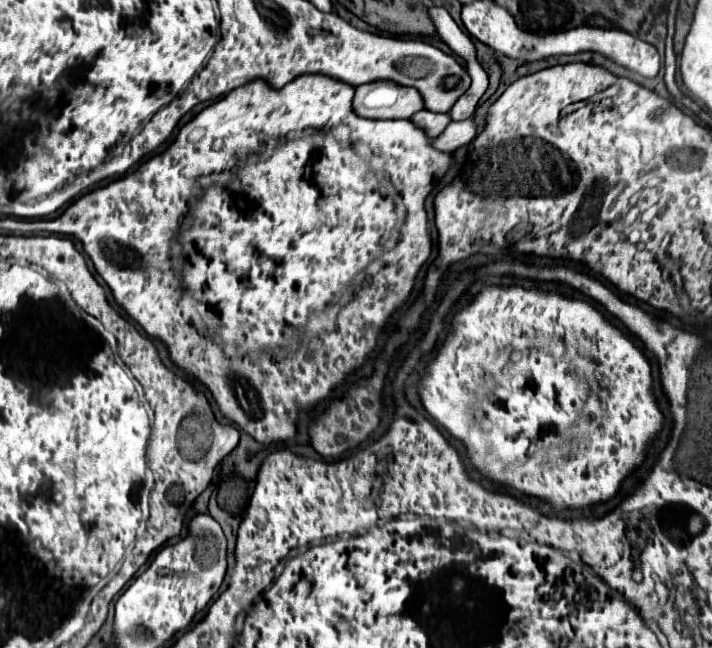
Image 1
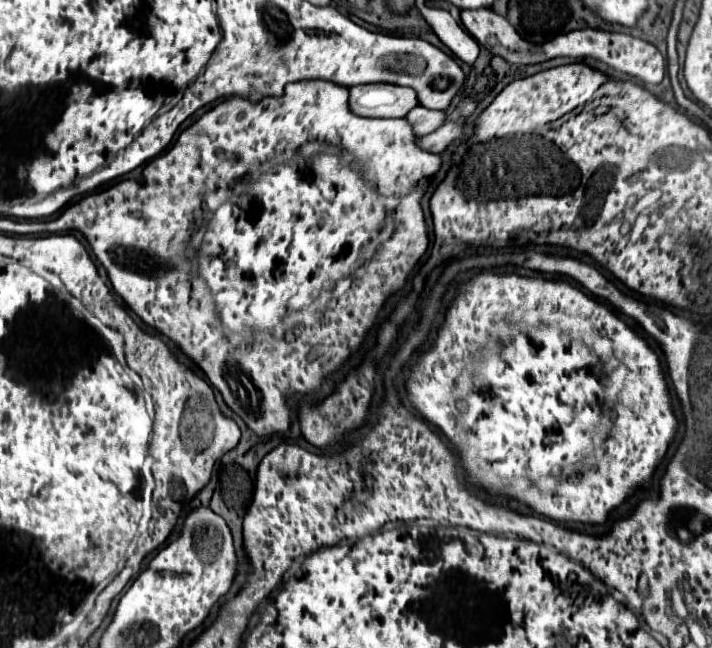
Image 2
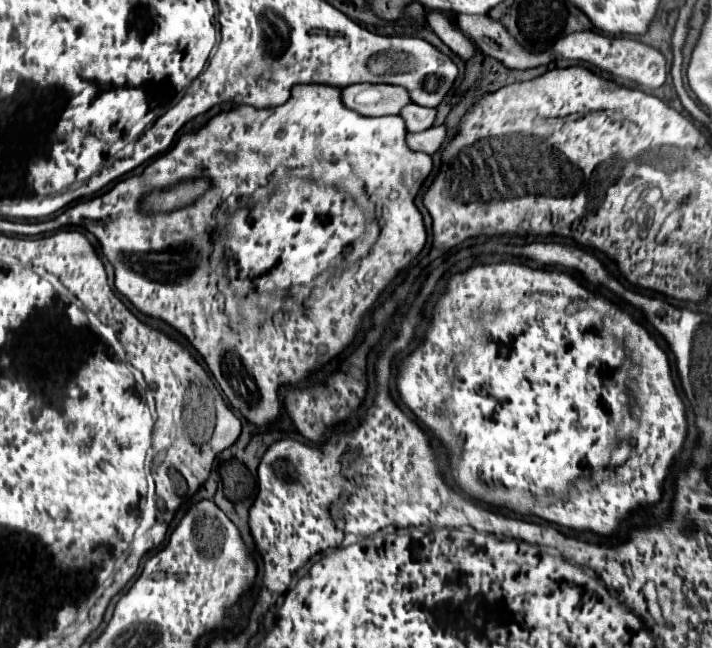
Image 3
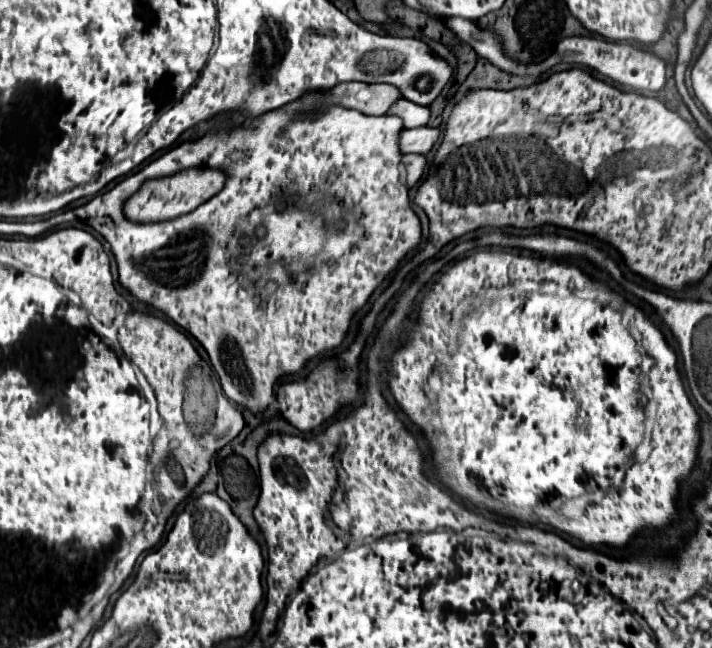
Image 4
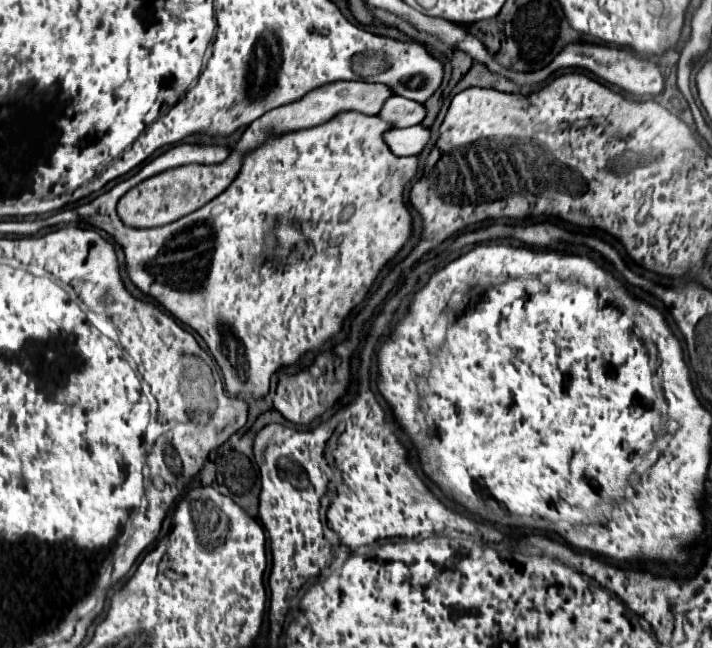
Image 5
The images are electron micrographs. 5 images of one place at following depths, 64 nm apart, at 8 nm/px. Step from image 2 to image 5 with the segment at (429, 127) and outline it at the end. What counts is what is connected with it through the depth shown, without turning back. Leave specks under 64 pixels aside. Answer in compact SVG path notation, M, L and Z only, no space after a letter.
M402 96L388 98L388 102L384 104L384 108L380 112L380 118L394 124L394 128L416 126L424 120L424 116L426 116L424 104L418 104L414 100L402 98Z

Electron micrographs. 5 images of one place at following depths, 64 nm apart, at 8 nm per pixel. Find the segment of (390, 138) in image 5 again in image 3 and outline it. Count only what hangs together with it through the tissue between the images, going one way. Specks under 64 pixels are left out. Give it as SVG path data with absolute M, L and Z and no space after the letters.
M434 126L434 128L424 130L424 132L418 132L418 134L408 134L406 140L408 140L408 146L412 150L434 154L446 142L446 136L448 136L446 126Z

